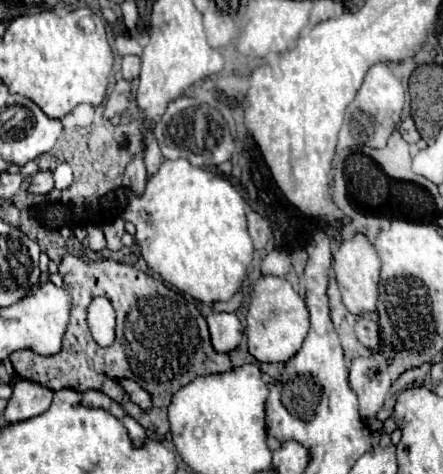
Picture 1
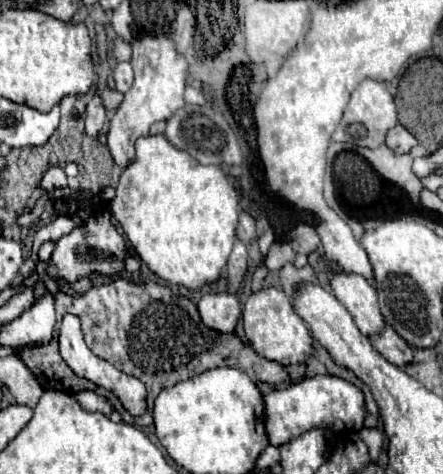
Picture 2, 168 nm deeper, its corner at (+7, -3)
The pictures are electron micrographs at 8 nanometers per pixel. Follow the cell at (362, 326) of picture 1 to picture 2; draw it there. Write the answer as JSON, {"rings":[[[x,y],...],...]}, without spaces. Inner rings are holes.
{"rings":[[[385,326],[385,330],[381,334],[371,336],[369,340],[371,340],[373,348],[385,356],[385,360],[389,360],[391,364],[395,364],[399,368],[411,364],[415,358],[415,348],[411,344],[407,344],[401,336],[397,336],[397,332],[391,326]]]}

